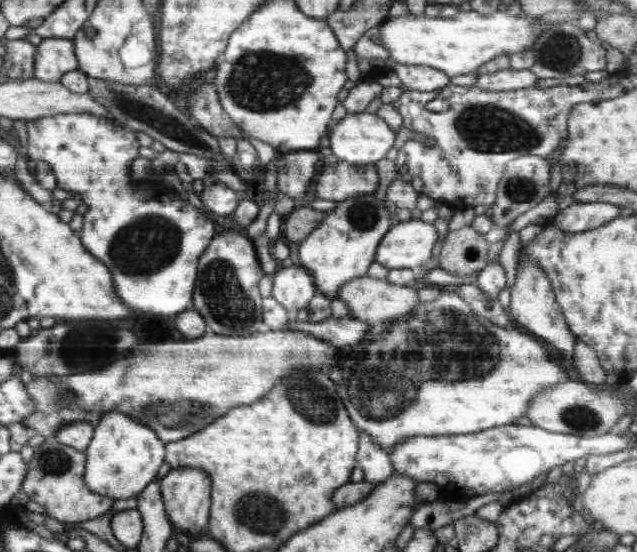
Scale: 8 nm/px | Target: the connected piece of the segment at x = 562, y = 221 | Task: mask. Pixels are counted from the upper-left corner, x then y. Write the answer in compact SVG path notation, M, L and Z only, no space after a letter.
M606 202L576 203L567 209L560 210L548 224L564 232L580 233L596 229L621 214L620 206Z

